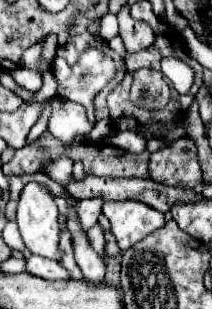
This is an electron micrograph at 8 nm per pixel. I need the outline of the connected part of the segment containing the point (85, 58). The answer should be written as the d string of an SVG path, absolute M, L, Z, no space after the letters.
M88 49L76 65L68 65L62 57L56 57L52 61L52 73L58 81L56 95L84 105L88 121L94 123L94 95L114 77L114 61L102 49Z

